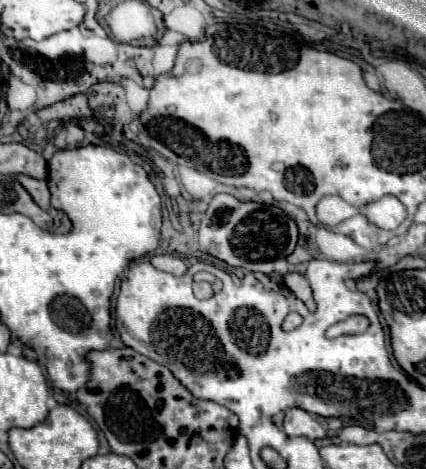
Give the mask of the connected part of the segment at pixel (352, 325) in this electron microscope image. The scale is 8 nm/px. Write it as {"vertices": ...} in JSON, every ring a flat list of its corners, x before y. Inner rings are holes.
{"vertices":[[352,315,352,317,348,317,346,321,334,325,334,327,328,331,328,335,334,337,334,335,340,335,340,333,352,333,352,335,354,335,354,333,364,333,364,331,368,329,368,325,370,325,370,321,368,321,364,315]]}

